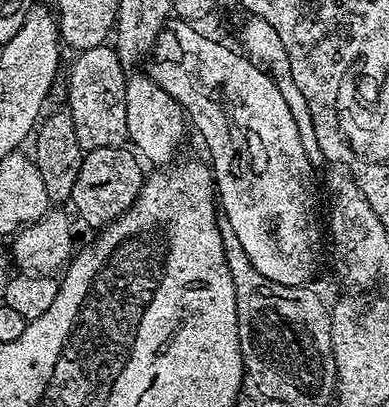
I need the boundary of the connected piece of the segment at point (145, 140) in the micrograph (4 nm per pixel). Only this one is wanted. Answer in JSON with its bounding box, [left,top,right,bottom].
[125,72,189,164]

